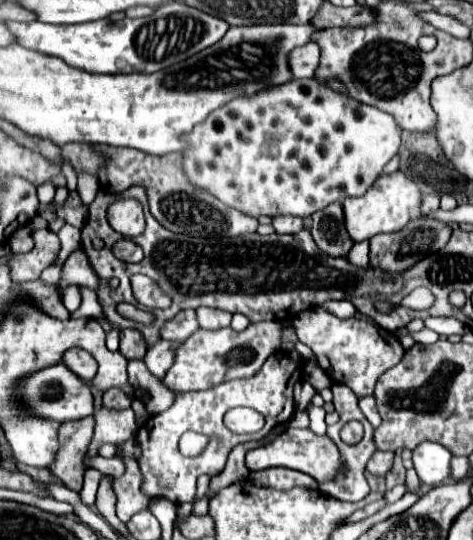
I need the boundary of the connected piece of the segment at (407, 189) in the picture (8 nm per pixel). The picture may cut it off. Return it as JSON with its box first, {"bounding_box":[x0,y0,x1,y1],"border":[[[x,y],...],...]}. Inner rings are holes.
{"bounding_box":[343,171,421,243],"border":[[[397,171],[391,175],[383,175],[375,181],[375,185],[371,185],[371,189],[367,189],[363,197],[347,197],[343,201],[347,233],[355,243],[371,239],[373,235],[379,233],[395,233],[403,229],[403,225],[407,225],[413,211],[417,211],[419,203],[421,203],[421,191],[411,179],[407,179],[403,173]]]}

